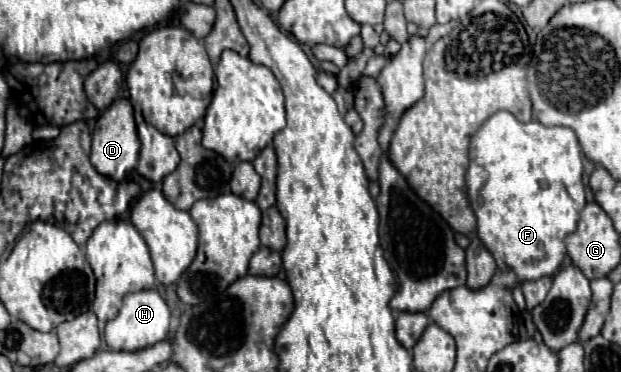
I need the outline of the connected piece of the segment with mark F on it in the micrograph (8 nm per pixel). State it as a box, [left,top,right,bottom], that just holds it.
[466,110,586,282]

